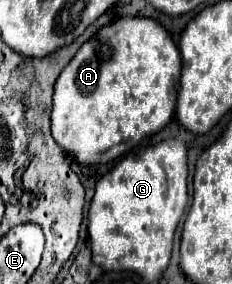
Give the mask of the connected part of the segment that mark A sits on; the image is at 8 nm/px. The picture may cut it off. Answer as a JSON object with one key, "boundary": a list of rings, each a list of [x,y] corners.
{"boundary":[[[121,17],[99,29],[81,45],[55,83],[51,131],[55,141],[81,165],[113,161],[135,147],[143,137],[161,131],[173,117],[181,59],[169,33],[155,19]]]}

